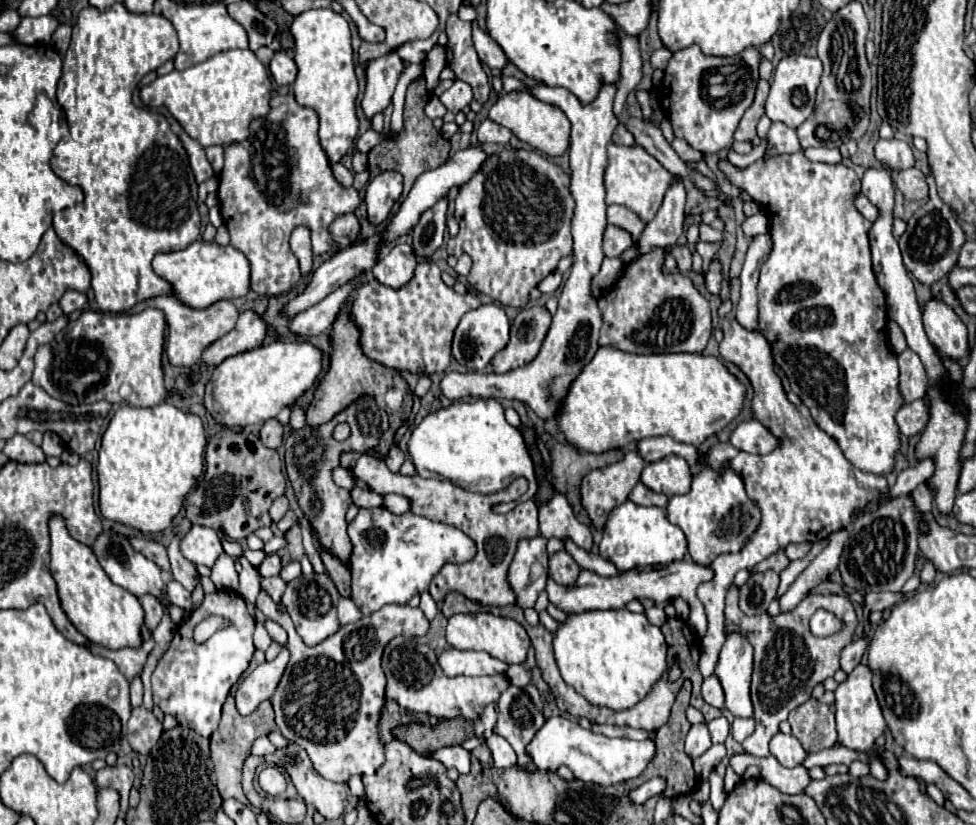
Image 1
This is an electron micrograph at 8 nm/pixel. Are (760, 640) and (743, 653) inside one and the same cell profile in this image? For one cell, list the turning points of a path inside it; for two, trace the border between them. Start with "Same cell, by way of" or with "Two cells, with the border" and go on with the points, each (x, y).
Two cells, with the border (726, 633), (736, 632), (746, 635), (746, 639), (753, 647), (750, 695), (754, 706), (754, 718)

